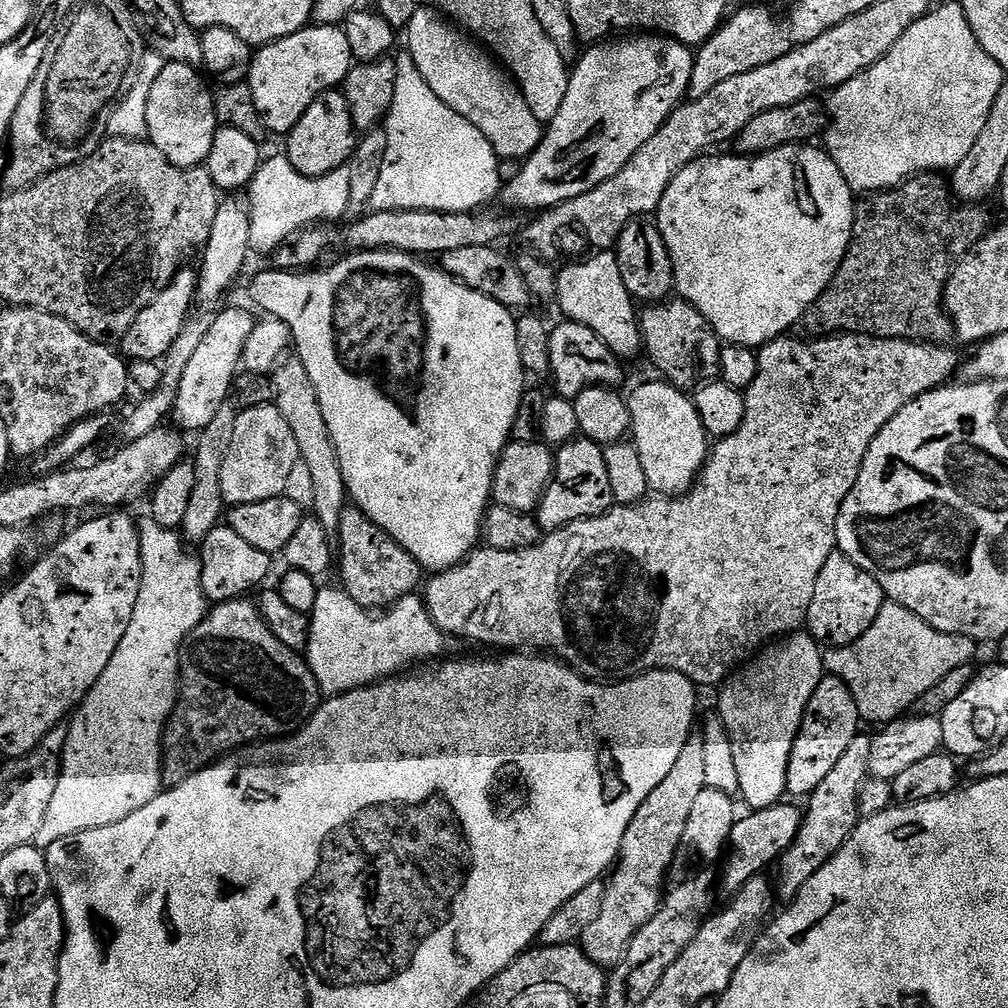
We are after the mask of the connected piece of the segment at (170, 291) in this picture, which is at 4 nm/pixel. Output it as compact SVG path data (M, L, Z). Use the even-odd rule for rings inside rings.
M185 266L176 273L176 276L154 298L150 306L146 306L134 318L130 330L121 336L118 341L118 348L129 361L153 360L163 361L164 355L174 346L178 334L182 334L182 326L186 326L190 313L193 311L192 303L198 300L198 272L195 267ZM192 308L192 309L191 309Z

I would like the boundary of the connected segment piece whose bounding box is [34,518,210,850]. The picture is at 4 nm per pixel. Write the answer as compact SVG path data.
M151 518L141 519L138 527L142 558L138 602L134 602L130 626L126 626L126 634L122 634L122 642L118 642L118 650L114 650L114 658L110 658L106 670L102 670L98 682L75 709L68 724L68 741L64 747L64 759L60 761L58 790L54 790L50 810L46 810L42 830L38 830L34 841L41 850L58 842L58 838L66 838L66 834L122 822L130 818L134 810L142 810L142 806L162 791L164 726L176 706L180 683L180 647L194 626L201 624L208 615L210 601L204 597L202 590L199 559L188 553L190 548L183 535L175 528L158 526L158 522Z

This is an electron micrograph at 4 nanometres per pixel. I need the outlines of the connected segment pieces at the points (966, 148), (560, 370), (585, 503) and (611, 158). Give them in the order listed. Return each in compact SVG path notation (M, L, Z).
M945 2L942 7L918 18L918 22L914 22L914 26L910 26L910 30L906 30L906 34L898 38L895 46L873 68L869 68L863 76L856 76L850 82L846 82L827 97L829 100L826 112L830 119L826 124L826 137L828 136L826 151L838 166L838 170L842 170L842 178L846 178L846 182L856 194L871 194L883 192L886 188L895 188L897 184L903 184L905 180L921 172L940 174L945 170L954 169L958 166L958 162L962 162L962 158L966 158L966 154L970 154L974 142L978 142L978 134L982 134L982 126L986 126L986 118L990 118L990 110L1005 82L1005 69L1000 68L998 62L994 62L994 58L986 54L986 50L982 50L978 38L974 38L974 30L970 30L970 22L966 18L963 6L959 2Z
M564 320L557 328L553 327L549 331L548 350L550 381L552 380L553 386L556 387L555 395L562 399L573 401L578 394L582 394L582 390L589 386L614 389L621 387L625 365L620 357L613 354L610 346L606 346L606 342L602 342L602 338L598 338L598 334L594 334L594 330L573 320Z
M583 438L559 445L554 452L552 477L534 513L541 533L557 532L567 524L601 516L612 507L614 501L610 490L610 474L606 470L604 448L592 440Z
M632 34L627 38L608 38L589 48L592 49L575 61L566 86L566 99L543 129L540 145L517 167L521 168L516 177L501 187L498 200L505 204L501 204L505 209L539 214L594 190L594 186L602 186L602 182L614 178L654 138L672 111L688 96L694 52L679 40L659 34Z

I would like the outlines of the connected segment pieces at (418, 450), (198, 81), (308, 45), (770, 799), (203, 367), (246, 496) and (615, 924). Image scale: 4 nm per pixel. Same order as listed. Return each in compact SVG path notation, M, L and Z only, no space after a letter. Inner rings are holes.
M380 248L376 252L349 251L344 255L348 256L329 268L260 272L252 280L252 300L258 307L265 308L263 311L267 315L283 320L292 332L295 355L306 366L306 374L310 374L314 390L318 390L322 418L326 418L326 426L330 426L330 438L334 442L334 450L338 450L338 462L342 466L342 478L348 487L351 503L362 509L379 528L386 530L386 534L390 534L390 538L394 538L402 550L419 562L421 569L428 571L429 568L432 574L444 572L465 559L481 539L484 513L492 500L496 459L510 443L514 418L526 391L526 373L518 354L517 317L494 302L494 298L486 298L481 292L462 286L445 274L443 268L408 252L391 252Z
M168 62L162 74L154 78L154 86L150 86L150 102L146 102L147 139L162 150L174 166L199 168L207 161L210 146L214 146L218 125L212 92L204 85L203 79L205 77L191 64Z
M316 24L303 28L298 34L290 34L273 44L265 44L252 57L252 69L248 72L247 84L252 91L254 106L258 106L258 114L262 118L265 129L269 133L287 134L306 114L310 102L318 98L318 94L339 89L348 72L354 67L350 42L346 42L343 27L334 24Z
M797 630L779 642L767 645L754 659L753 664L745 663L723 681L719 689L718 712L718 719L726 726L734 750L739 795L744 796L749 804L747 807L752 810L769 808L785 799L788 791L786 774L794 738L810 702L810 694L814 694L826 672L821 645L804 630Z
M228 308L225 312L215 313L214 326L210 326L206 338L202 338L198 350L194 350L194 358L190 358L190 363L186 365L186 374L182 374L174 409L175 423L181 429L205 428L213 421L218 408L229 403L234 381L242 368L246 338L250 338L257 323L257 317L252 317L244 308Z
M275 403L243 409L234 423L234 438L231 439L225 462L222 463L221 486L225 505L266 502L266 498L284 495L290 470L299 463L298 441L290 431L286 418L282 418L282 414L277 410Z
M689 735L670 774L666 774L666 778L662 778L650 798L646 798L646 802L638 806L638 814L634 814L630 826L626 826L620 854L611 873L612 881L607 881L598 918L594 918L590 926L586 926L586 932L578 942L584 953L605 970L616 967L617 962L626 954L634 934L638 934L638 930L642 930L642 926L646 926L646 922L650 922L650 918L654 918L660 908L661 899L666 892L664 879L668 876L668 867L671 866L676 851L681 851L690 810L694 807L698 794L702 794L702 790L706 788L706 757L702 755L703 751L703 735Z

